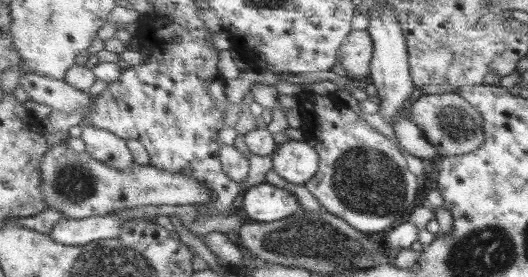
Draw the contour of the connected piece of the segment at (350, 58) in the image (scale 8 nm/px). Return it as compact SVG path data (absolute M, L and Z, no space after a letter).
M356 30L344 43L343 50L340 50L339 61L349 76L354 76L362 82L372 74L375 50L375 40L370 30Z

